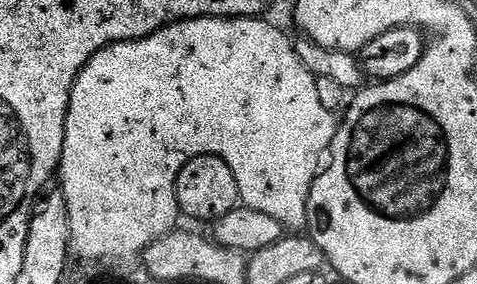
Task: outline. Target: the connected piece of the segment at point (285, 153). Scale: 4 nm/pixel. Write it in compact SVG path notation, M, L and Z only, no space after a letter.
M243 17L241 19L183 19L180 23L172 23L161 27L154 35L143 39L133 39L127 43L114 43L111 47L100 49L88 61L81 73L76 77L72 97L68 105L68 117L64 129L64 149L62 150L62 166L60 168L60 190L68 205L68 221L70 222L70 246L79 260L102 260L111 257L137 256L146 250L152 241L164 237L179 226L180 212L176 197L176 181L180 169L201 155L220 157L232 169L238 182L238 198L241 206L251 207L253 211L268 213L268 217L276 217L283 228L306 227L308 213L308 197L334 145L340 126L334 120L331 108L316 93L316 79L311 71L300 61L292 39L289 39L278 27L265 23L262 17Z

